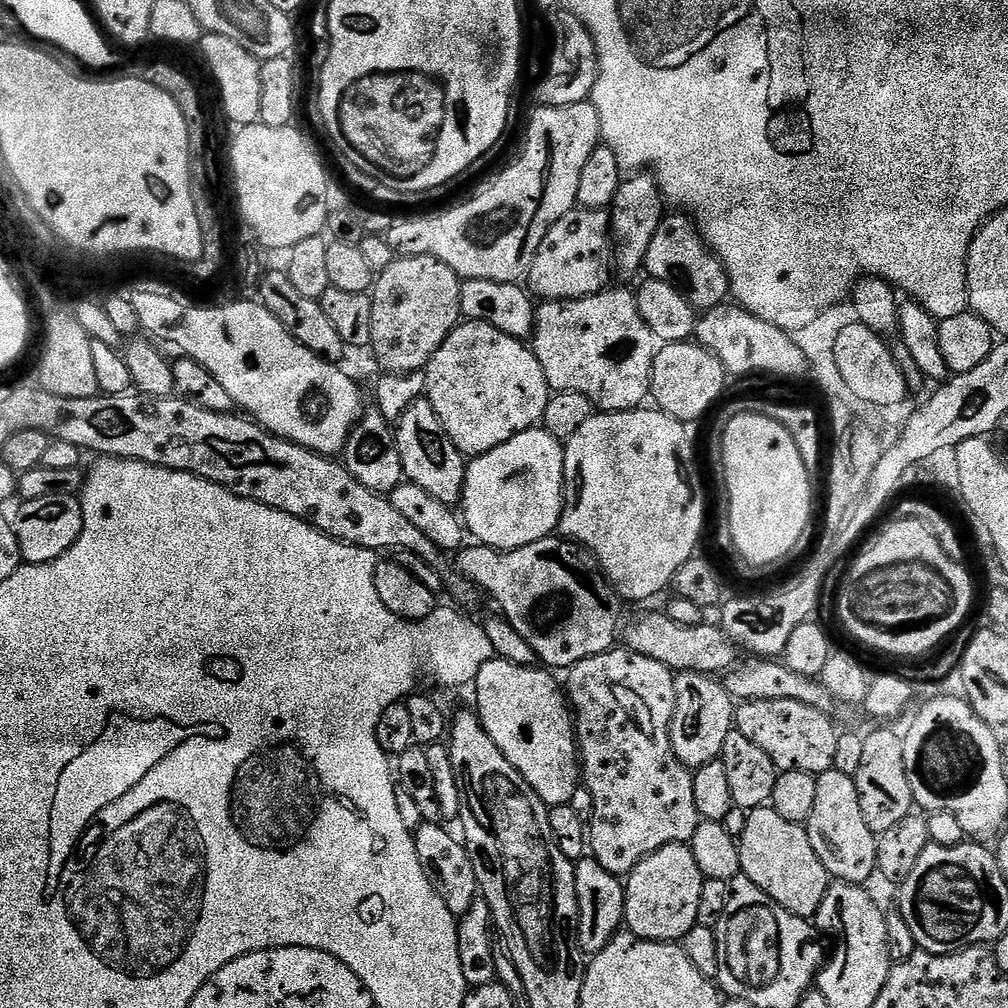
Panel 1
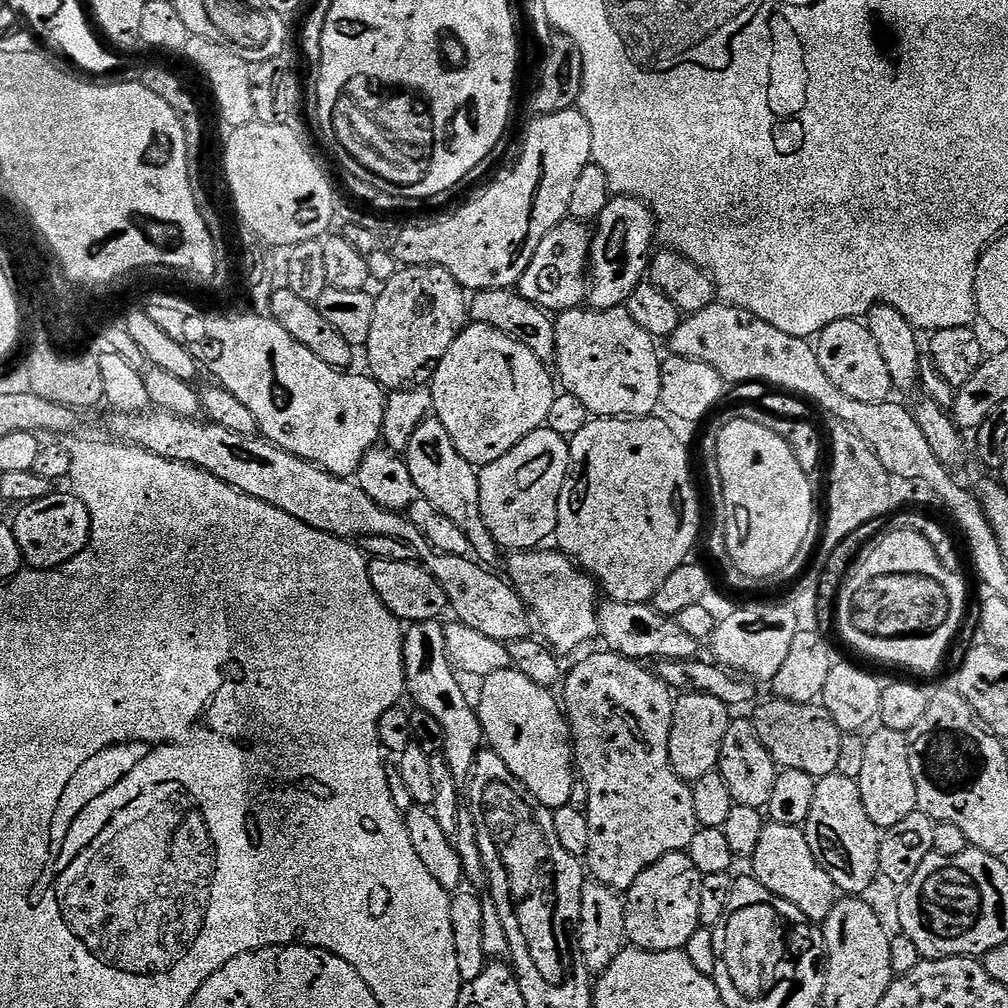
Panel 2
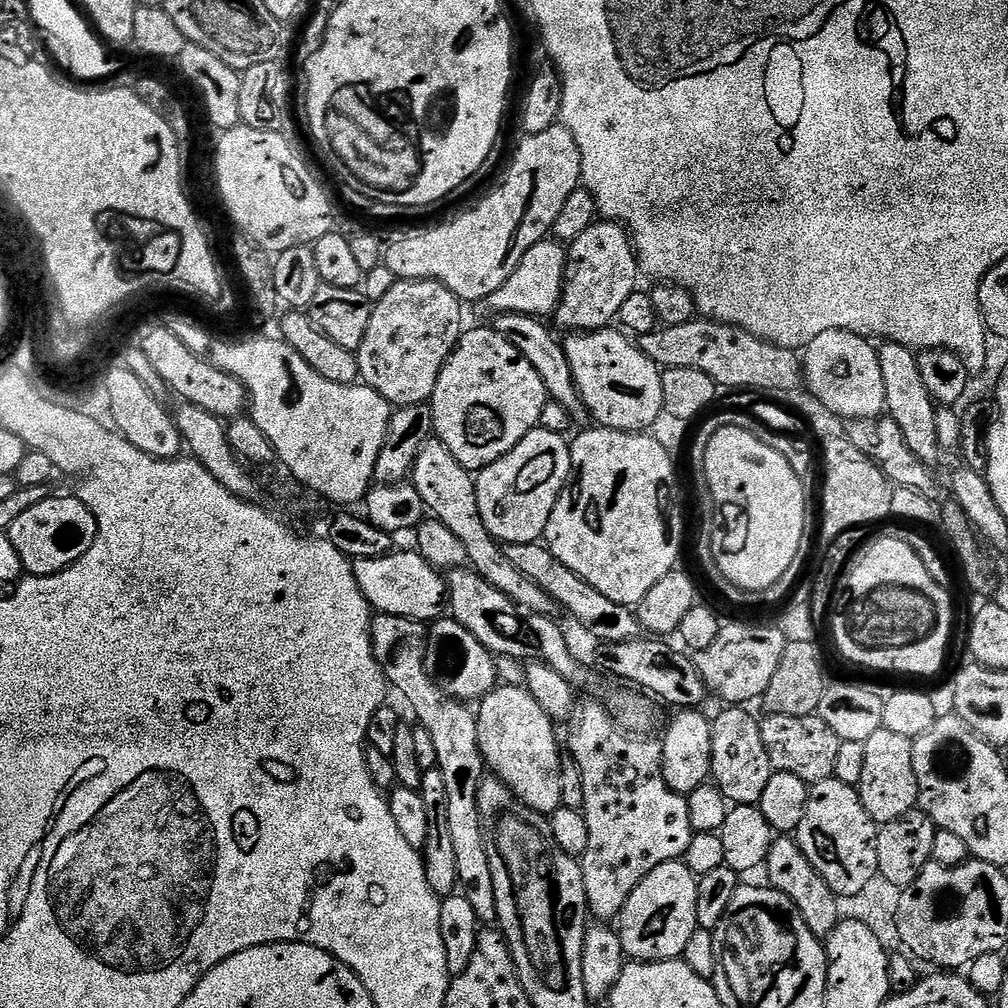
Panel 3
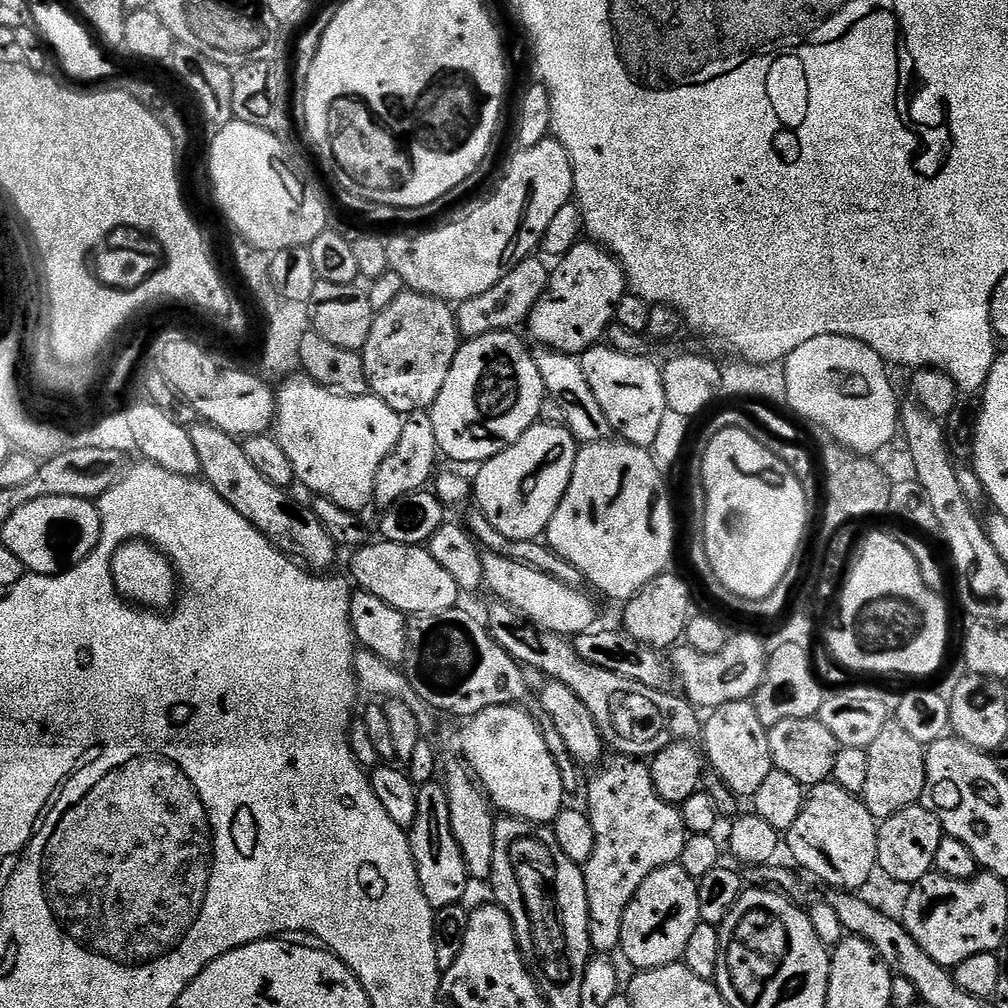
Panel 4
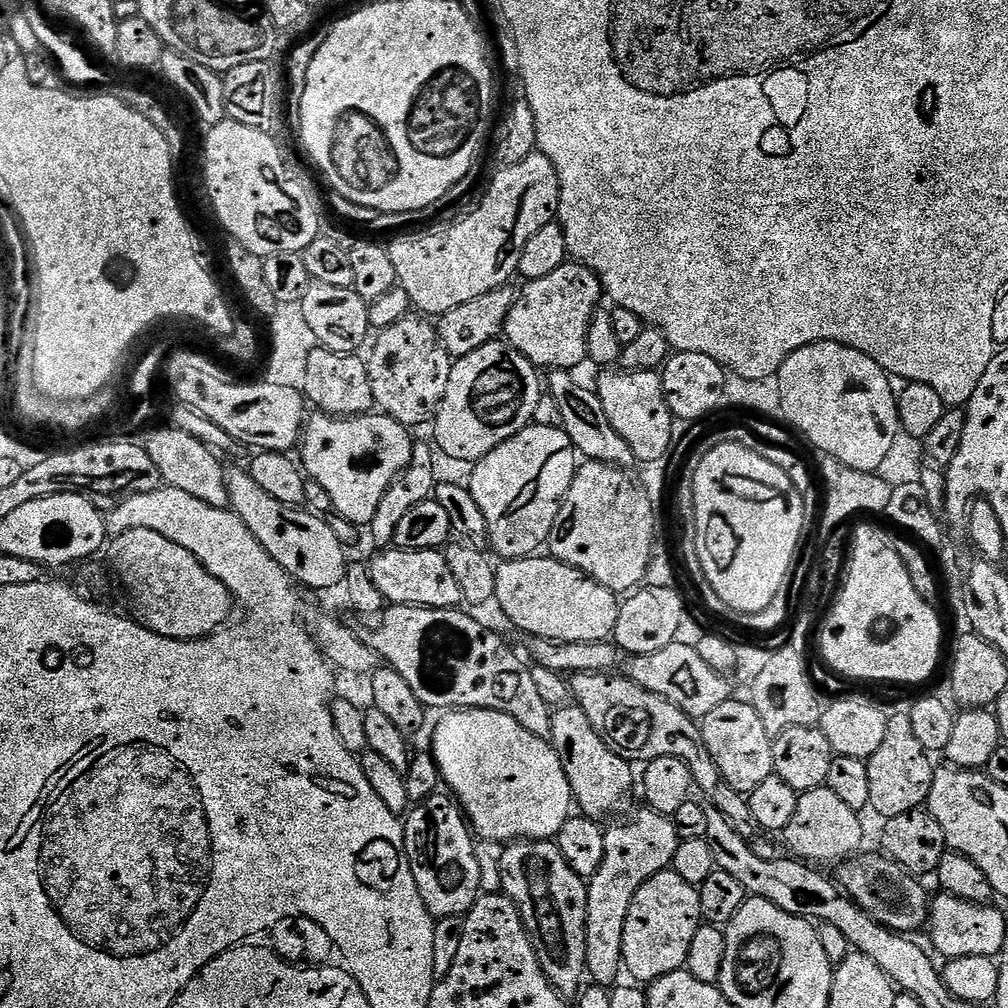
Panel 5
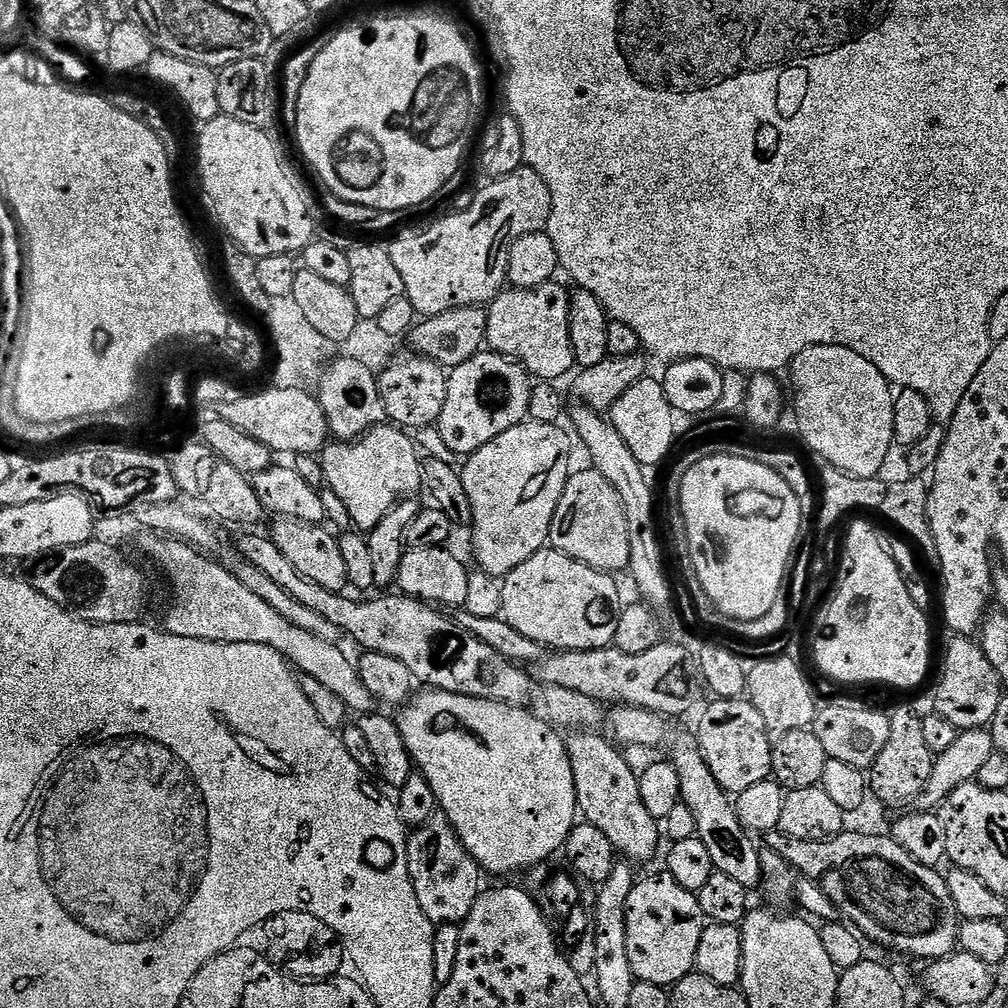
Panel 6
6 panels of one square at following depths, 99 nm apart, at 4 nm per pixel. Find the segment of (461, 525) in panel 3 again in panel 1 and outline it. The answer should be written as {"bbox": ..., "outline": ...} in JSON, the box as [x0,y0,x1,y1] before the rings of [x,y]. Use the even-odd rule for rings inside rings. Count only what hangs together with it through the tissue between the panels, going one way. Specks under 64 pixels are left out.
{"bbox":[394,398,466,506],"outline":[[[427,398],[414,402],[414,406],[410,406],[410,410],[406,410],[406,414],[402,416],[399,424],[395,425],[394,431],[398,454],[402,458],[405,481],[414,486],[422,486],[422,490],[426,490],[426,494],[434,494],[434,498],[438,498],[438,502],[449,506],[459,505],[464,495],[466,457],[458,450],[458,446],[454,446],[450,434],[446,434],[446,426],[442,426],[432,403]]]}

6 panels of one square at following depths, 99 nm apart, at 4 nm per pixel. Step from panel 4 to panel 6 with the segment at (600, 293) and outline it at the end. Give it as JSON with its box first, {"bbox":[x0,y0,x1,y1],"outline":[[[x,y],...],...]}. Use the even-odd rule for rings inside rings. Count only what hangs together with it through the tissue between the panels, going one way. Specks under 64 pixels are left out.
{"bbox":[486,282,577,382],"outline":[[[559,282],[537,288],[509,287],[487,305],[486,344],[491,351],[508,356],[540,382],[560,382],[571,368],[577,367],[571,345],[569,290]]]}

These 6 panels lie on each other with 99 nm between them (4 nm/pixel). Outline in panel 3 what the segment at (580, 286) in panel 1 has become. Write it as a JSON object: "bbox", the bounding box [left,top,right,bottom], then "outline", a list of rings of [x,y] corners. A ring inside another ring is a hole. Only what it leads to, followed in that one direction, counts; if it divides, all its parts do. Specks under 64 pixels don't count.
{"bbox":[482,238,568,318],"outline":[[[545,238],[538,241],[526,254],[522,254],[522,262],[490,294],[482,301],[483,307],[489,308],[489,313],[501,316],[502,314],[526,314],[537,318],[548,318],[555,313],[560,304],[560,295],[564,293],[564,275],[568,265],[568,249],[560,240],[556,238]]]}

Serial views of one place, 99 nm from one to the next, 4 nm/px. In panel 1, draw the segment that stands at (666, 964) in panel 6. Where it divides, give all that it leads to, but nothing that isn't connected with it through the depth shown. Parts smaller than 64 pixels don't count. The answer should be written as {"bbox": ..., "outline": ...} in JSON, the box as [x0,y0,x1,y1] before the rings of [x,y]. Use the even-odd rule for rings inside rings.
{"bbox":[624,844,704,941],"outline":[[[667,844],[662,850],[654,850],[633,872],[628,873],[624,885],[624,924],[627,931],[633,932],[643,940],[683,941],[684,936],[697,923],[698,902],[702,898],[704,875],[698,870],[698,862],[694,862],[694,854],[688,844]]]}

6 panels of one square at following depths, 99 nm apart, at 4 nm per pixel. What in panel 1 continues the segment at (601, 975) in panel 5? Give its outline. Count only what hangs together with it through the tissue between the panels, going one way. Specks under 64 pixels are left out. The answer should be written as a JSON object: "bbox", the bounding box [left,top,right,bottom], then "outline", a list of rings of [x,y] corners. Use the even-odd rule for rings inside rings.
{"bbox":[566,646,701,878],"outline":[[[624,646],[586,657],[567,676],[566,695],[574,713],[582,784],[594,798],[594,814],[587,825],[590,856],[610,874],[624,878],[654,850],[662,850],[667,844],[691,842],[701,822],[698,806],[694,806],[693,769],[678,759],[672,745],[676,676],[662,662],[629,652]]]}

